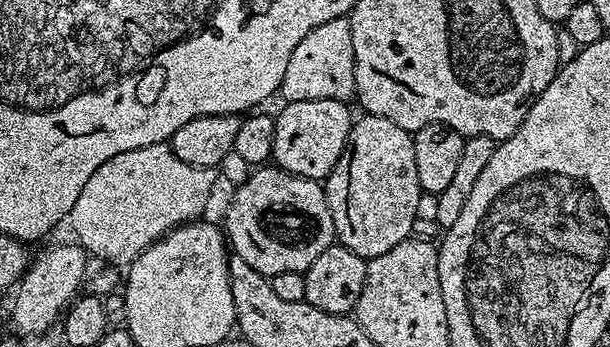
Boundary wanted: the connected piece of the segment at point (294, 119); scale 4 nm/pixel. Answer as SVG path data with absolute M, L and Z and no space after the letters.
M299 100L285 102L281 111L275 114L275 144L272 161L280 169L291 172L295 176L324 180L335 168L339 156L349 139L349 129L353 126L354 115L349 115L349 106L339 100Z

